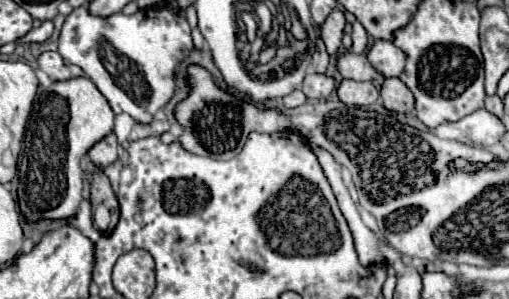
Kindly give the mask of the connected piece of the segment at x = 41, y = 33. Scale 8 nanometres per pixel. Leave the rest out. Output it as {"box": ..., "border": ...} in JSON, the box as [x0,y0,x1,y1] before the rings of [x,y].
{"box":[21,22,55,44],"border":[[[43,22],[39,28],[33,28],[25,38],[21,38],[21,44],[27,44],[27,42],[39,42],[39,44],[47,42],[51,38],[53,30],[55,30],[53,22]]]}

